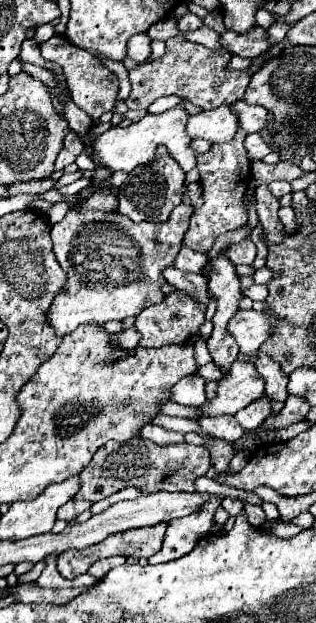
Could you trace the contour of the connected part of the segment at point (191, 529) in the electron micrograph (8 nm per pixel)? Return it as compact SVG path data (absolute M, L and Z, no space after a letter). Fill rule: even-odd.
M211 496L197 512L169 522L167 534L163 540L163 548L161 548L161 552L157 552L155 556L149 558L149 564L163 564L163 562L177 560L185 554L189 554L203 536L207 536L215 530L213 514L215 514L217 506L221 504L221 500L223 500L221 496Z

